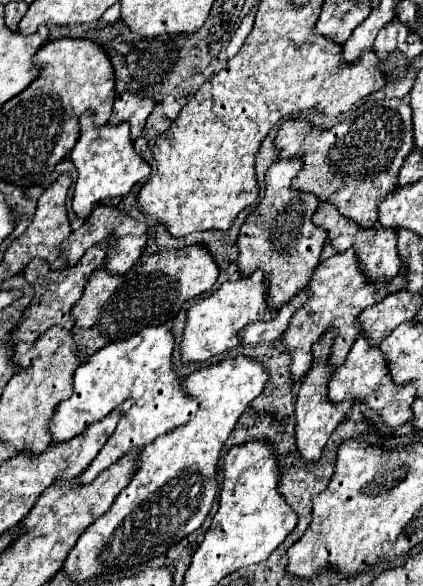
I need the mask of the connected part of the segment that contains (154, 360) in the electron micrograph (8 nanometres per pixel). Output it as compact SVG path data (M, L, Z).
M147 327L127 341L115 341L99 349L85 363L81 363L73 375L73 395L55 407L53 417L47 423L51 445L65 443L83 433L91 423L109 415L123 401L133 399L133 407L119 419L117 429L107 439L99 455L77 477L81 485L91 483L103 469L117 463L131 451L141 451L157 437L175 431L183 423L191 421L197 411L197 401L183 393L181 381L171 365L173 335L167 327Z

